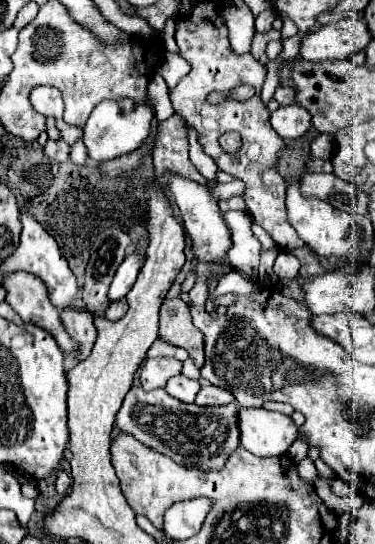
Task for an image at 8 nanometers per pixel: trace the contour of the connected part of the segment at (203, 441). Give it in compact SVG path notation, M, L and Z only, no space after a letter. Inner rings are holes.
M139 385L127 391L127 399L123 399L117 415L117 427L131 433L143 445L171 457L175 463L193 465L203 471L221 469L229 453L239 445L237 407L233 403L225 407L197 407L177 401L165 389L145 391Z

